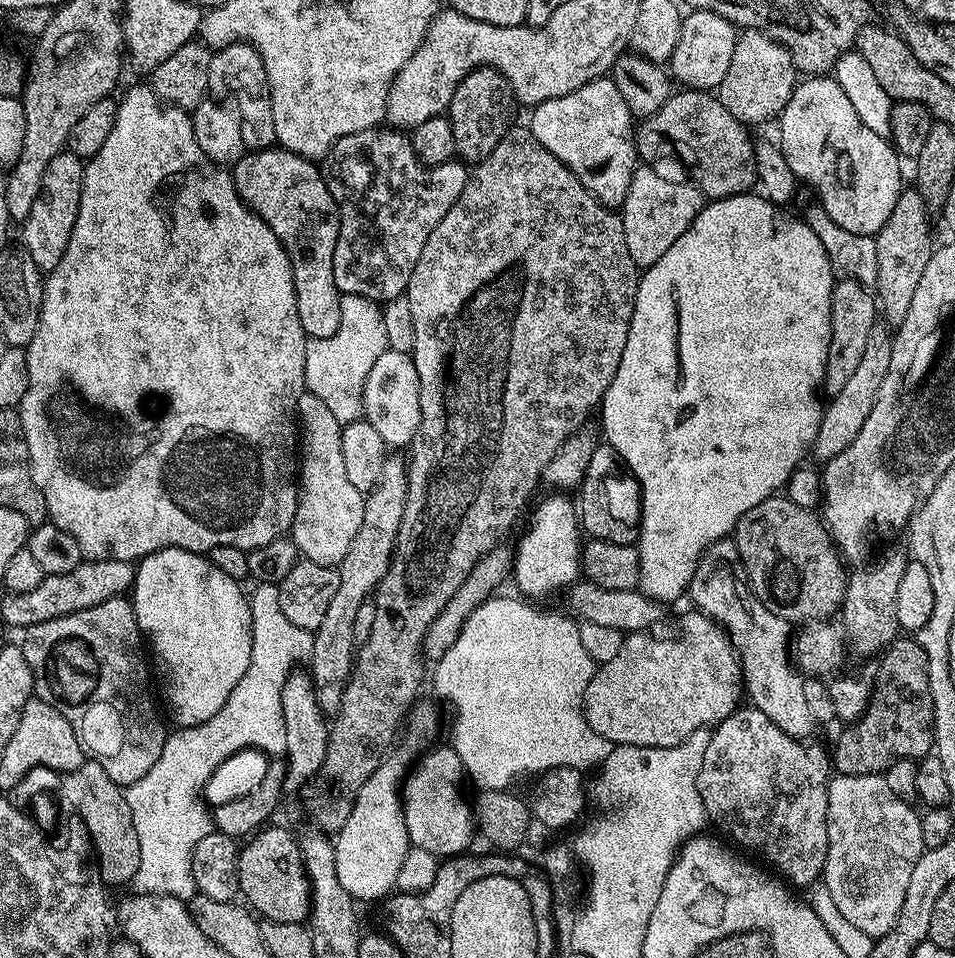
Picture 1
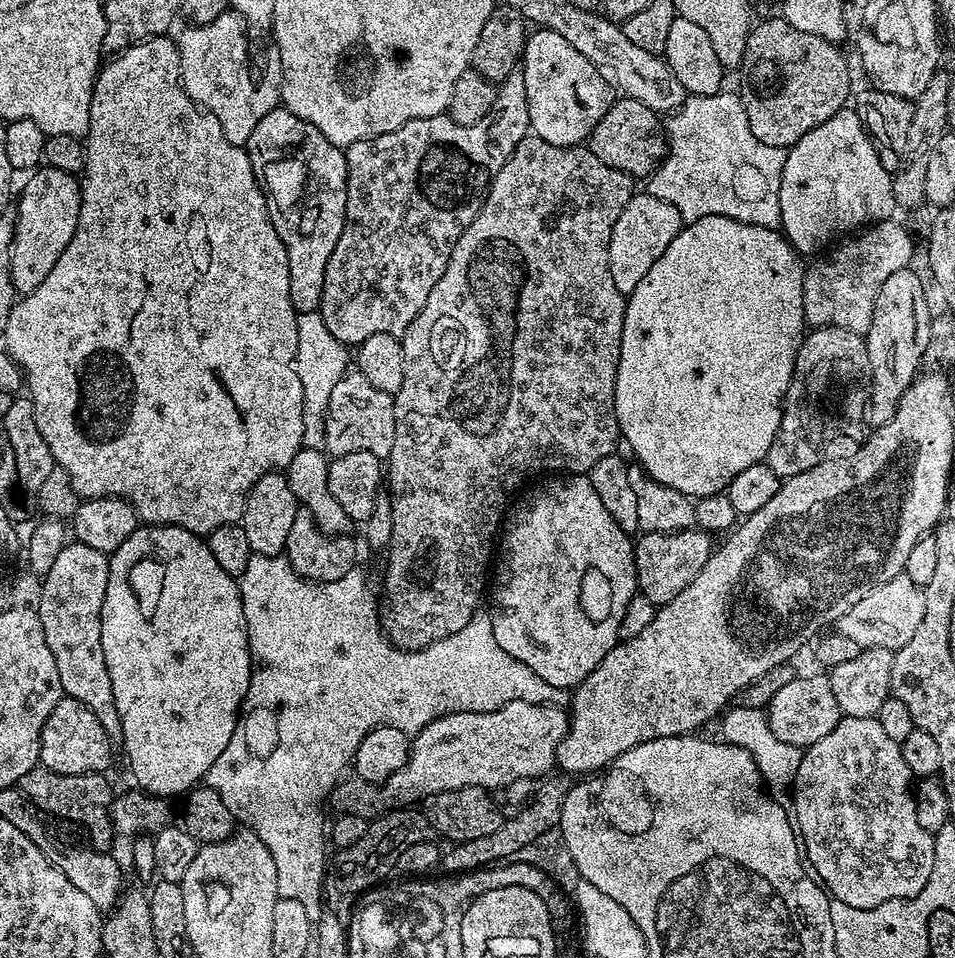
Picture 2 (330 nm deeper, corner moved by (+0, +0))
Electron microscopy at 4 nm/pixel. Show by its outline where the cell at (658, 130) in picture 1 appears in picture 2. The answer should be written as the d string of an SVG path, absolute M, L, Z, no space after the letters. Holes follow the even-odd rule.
M629 96L613 99L610 110L606 110L606 114L602 114L602 118L598 122L598 126L594 126L594 130L588 135L586 147L588 151L594 154L594 158L598 158L598 162L606 162L606 166L610 166L614 170L622 170L628 176L633 178L647 178L655 172L656 167L663 162L666 155L666 136L662 131L662 124L658 121L657 113L650 110L650 106L642 106L642 102L638 102Z

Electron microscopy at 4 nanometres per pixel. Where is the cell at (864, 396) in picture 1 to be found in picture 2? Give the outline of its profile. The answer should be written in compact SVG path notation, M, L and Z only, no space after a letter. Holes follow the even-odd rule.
M907 267L898 270L898 274L890 274L882 290L878 290L878 298L874 298L874 314L866 333L872 367L866 420L872 428L880 428L894 418L894 410L898 410L902 394L906 394L921 371L923 355L930 341L934 312L928 309L928 296L924 293L919 274L912 271L911 267Z

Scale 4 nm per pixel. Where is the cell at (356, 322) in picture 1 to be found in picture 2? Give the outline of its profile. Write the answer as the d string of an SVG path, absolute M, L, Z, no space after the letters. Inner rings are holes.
M319 311L302 312L296 317L298 322L298 350L296 351L296 373L298 382L302 382L302 430L304 431L303 447L324 447L324 431L326 430L326 410L330 406L330 394L334 386L350 368L350 352L330 330L326 330L326 322Z

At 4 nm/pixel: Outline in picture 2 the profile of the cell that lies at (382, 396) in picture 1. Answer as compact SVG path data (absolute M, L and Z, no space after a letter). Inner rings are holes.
M349 370L334 386L330 394L330 406L326 410L326 430L324 431L323 451L329 457L342 454L354 454L354 450L366 450L366 454L374 454L387 458L390 450L394 450L394 406L393 393L378 390L358 370Z

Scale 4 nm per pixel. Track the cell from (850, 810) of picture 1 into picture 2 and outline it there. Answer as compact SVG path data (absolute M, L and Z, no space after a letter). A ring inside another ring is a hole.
M844 716L838 722L838 726L834 726L834 730L830 730L830 734L826 734L826 738L818 738L818 742L803 749L803 754L802 762L798 766L798 774L792 783L791 808L798 814L798 818L794 821L794 827L802 841L802 852L806 857L807 867L814 873L815 879L827 889L831 899L846 902L846 906L855 908L873 908L882 906L882 902L909 900L917 896L922 890L922 886L926 886L930 882L930 870L934 870L936 837L933 833L922 830L922 826L918 822L918 814L914 811L914 798L912 797L914 777L910 766L906 766L906 758L902 758L900 745L894 742L894 738L885 734L882 726L876 721L876 717L850 718Z

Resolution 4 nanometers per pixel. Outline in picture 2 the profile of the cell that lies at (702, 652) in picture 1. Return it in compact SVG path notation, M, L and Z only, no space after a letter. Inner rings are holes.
M521 700L504 704L493 712L446 714L416 733L410 744L408 761L402 766L402 770L390 774L390 778L386 778L381 784L368 784L359 778L345 779L332 789L330 804L340 814L349 812L355 816L375 818L386 812L393 812L395 808L419 805L429 796L442 794L446 790L458 790L466 786L497 790L496 788L504 788L507 784L516 784L519 780L532 780L535 776L547 777L557 767L556 751L564 735L568 733L568 718L569 713L563 707Z

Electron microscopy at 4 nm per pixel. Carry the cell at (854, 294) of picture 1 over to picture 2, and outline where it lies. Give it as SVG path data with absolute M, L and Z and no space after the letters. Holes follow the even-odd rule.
M838 326L812 328L800 342L792 381L784 395L778 434L766 457L770 470L782 478L802 474L820 464L827 453L824 451L835 440L849 436L859 441L866 432L871 382L868 341L861 333L842 330Z

